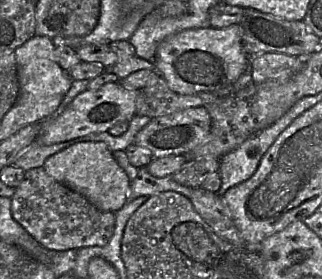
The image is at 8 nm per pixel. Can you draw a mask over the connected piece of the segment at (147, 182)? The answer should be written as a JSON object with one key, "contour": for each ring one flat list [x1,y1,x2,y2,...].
{"contour":[[146,167,138,168,136,178,130,184,127,202,140,196,151,197,161,192,178,192,190,199,193,188,177,183,172,176,154,177]]}

